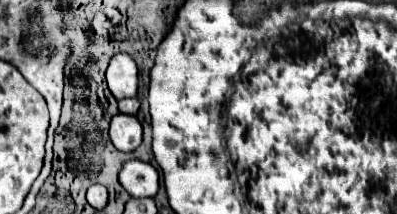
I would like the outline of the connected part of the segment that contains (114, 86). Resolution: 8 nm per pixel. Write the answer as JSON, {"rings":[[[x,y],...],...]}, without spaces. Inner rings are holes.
{"rings":[[[115,53],[107,67],[107,85],[115,99],[135,97],[139,89],[139,71],[127,53]]]}

